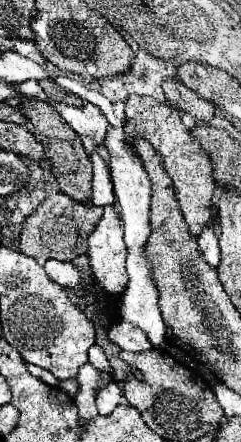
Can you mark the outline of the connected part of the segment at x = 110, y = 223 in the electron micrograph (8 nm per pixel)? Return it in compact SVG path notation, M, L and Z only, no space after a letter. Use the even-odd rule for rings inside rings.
M114 204L104 206L104 216L100 220L100 224L96 226L96 230L90 234L88 238L88 258L90 258L90 266L96 274L96 278L102 282L102 286L110 292L110 294L122 294L126 284L128 284L128 274L124 268L126 262L126 244L124 244L124 228L122 228L122 220L120 214L116 212Z

